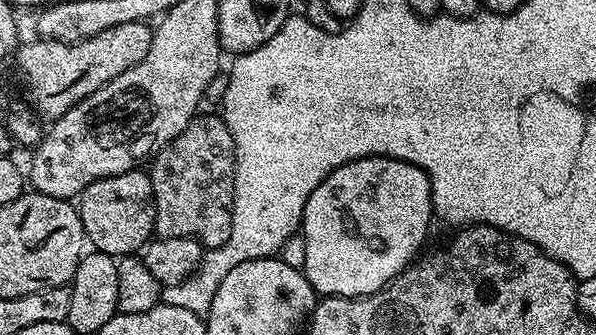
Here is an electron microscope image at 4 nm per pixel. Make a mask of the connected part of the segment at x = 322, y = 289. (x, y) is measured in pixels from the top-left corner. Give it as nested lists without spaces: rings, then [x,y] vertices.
[[[368,156],[367,158],[359,158],[347,162],[343,166],[339,166],[339,170],[335,170],[325,181],[319,185],[311,194],[311,198],[307,198],[307,206],[305,213],[301,219],[299,229],[300,235],[305,237],[306,242],[306,264],[303,269],[305,277],[309,280],[309,285],[313,287],[314,292],[322,297],[326,296],[346,296],[347,298],[355,298],[356,296],[370,296],[375,294],[381,288],[388,286],[400,272],[404,272],[414,260],[418,259],[421,247],[425,244],[425,235],[429,232],[429,223],[435,220],[433,211],[433,191],[431,190],[431,182],[429,176],[419,166],[415,166],[406,160],[397,160],[394,156]]]

